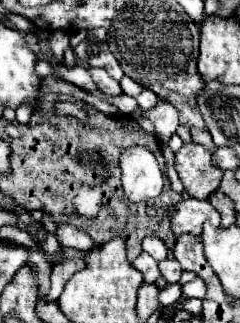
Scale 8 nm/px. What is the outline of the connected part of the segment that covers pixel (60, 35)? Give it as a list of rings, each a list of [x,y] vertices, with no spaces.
[[[54,30],[54,32],[50,34],[48,44],[50,44],[52,52],[54,52],[54,58],[56,58],[60,64],[62,64],[64,50],[68,48],[68,42],[70,42],[70,34],[68,34],[68,32],[64,32],[64,30]]]

